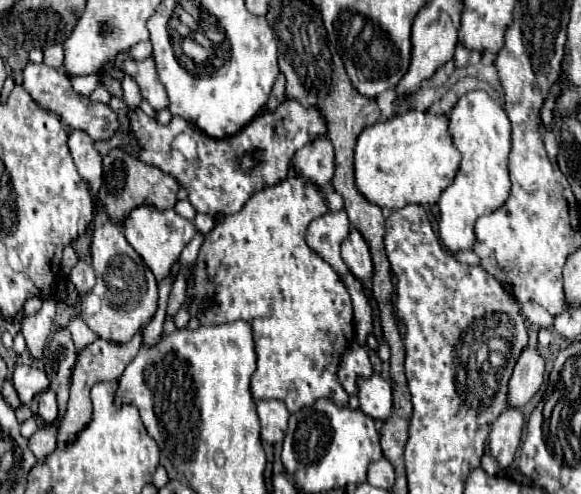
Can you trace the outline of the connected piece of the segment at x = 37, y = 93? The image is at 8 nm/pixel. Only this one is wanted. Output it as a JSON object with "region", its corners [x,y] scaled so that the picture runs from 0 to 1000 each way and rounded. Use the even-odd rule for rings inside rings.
{"region":[[[48,126],[45,138],[38,142],[38,174],[41,174],[41,182],[55,194],[55,202],[65,215],[72,215],[72,219],[93,227],[96,235],[103,235],[114,255],[151,267],[162,283],[182,283],[203,259],[200,231],[189,223],[186,211],[155,206],[151,194],[141,194],[141,190],[127,186],[124,174],[120,174],[117,154],[103,150],[96,138],[86,138],[79,130],[55,130],[55,126]]]}

